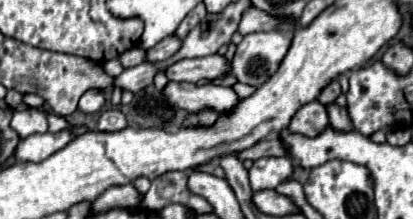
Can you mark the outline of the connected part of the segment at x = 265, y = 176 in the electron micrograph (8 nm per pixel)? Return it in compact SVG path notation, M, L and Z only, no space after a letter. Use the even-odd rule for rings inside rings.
M260 158L248 170L250 186L254 192L276 188L280 182L292 176L292 162L290 158Z

